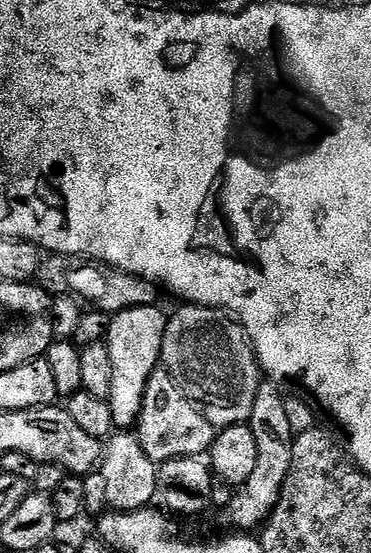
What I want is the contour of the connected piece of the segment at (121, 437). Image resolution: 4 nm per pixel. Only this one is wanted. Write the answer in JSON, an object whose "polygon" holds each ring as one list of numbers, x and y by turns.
{"polygon":[[115,433,110,436,102,452,99,466,86,476,85,507,88,512,91,510,95,517,107,512,142,511,154,504,151,502,157,499,160,491,160,468,147,455,138,438,131,433]]}

